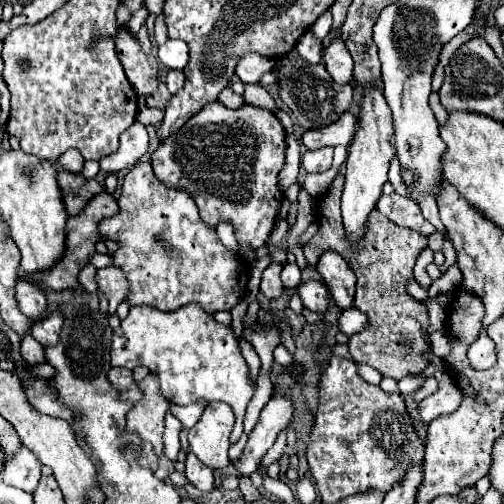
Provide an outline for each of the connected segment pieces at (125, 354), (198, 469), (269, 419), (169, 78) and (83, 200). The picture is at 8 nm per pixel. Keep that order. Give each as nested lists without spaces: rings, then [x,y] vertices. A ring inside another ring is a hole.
[[[148,305],[130,307],[120,327],[114,329],[110,355],[112,367],[134,369],[144,365],[156,373],[160,391],[168,403],[190,405],[198,399],[228,403],[236,415],[230,441],[236,443],[240,439],[246,408],[256,385],[249,379],[248,365],[232,329],[216,323],[200,305],[184,305],[184,309],[176,309],[172,313],[164,313]]]
[[[188,453],[184,473],[196,489],[200,489],[200,491],[212,491],[214,489],[214,471],[210,467],[206,467],[194,453]]]
[[[284,393],[272,395],[272,399],[266,403],[266,407],[260,413],[260,421],[256,423],[254,431],[248,435],[248,443],[242,459],[236,463],[240,475],[250,475],[256,471],[262,455],[274,445],[278,433],[284,431],[292,421],[292,413],[294,413],[292,397]]]
[[[170,71],[170,73],[166,75],[166,85],[168,85],[168,89],[170,89],[172,95],[178,93],[178,91],[184,87],[184,81],[186,81],[186,77],[184,77],[182,71]]]
[[[60,171],[58,173],[58,183],[66,201],[66,211],[68,215],[76,215],[84,209],[84,205],[102,191],[100,183],[96,179],[84,179],[80,173],[70,173],[70,171]]]

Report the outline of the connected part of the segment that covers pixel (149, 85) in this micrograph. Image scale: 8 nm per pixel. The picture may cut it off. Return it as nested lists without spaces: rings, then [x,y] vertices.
[[[122,27],[114,37],[116,55],[124,67],[124,73],[138,95],[152,95],[158,91],[158,59],[152,53],[144,53],[136,37]]]

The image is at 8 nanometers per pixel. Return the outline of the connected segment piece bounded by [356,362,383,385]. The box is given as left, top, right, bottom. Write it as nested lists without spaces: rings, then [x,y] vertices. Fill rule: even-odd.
[[[356,362],[358,367],[358,374],[362,377],[367,383],[373,385],[379,385],[383,376],[379,371],[371,367],[370,365],[366,365],[363,363]]]

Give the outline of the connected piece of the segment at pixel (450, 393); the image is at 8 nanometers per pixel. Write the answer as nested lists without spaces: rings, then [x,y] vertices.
[[[436,367],[434,377],[438,381],[438,389],[418,405],[418,411],[420,411],[424,425],[428,425],[434,417],[438,417],[442,413],[452,413],[460,405],[460,399],[462,399],[462,391],[448,377],[444,367]]]

